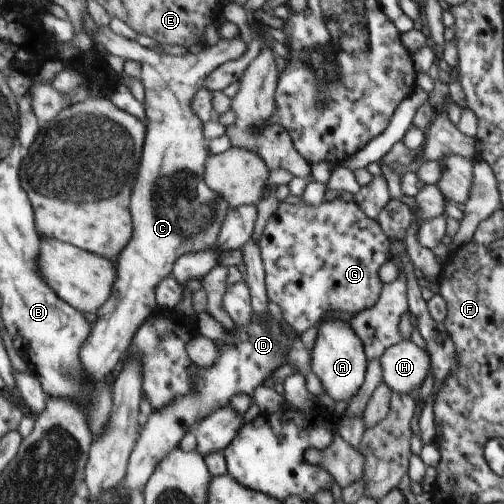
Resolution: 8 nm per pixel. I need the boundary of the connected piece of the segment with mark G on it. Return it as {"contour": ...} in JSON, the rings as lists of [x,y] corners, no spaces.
{"contour":[[[337,196],[317,206],[279,203],[264,225],[258,247],[267,298],[279,306],[283,320],[297,336],[318,324],[327,312],[356,314],[373,307],[382,290],[378,268],[390,258],[390,243],[378,221],[367,218],[353,200],[344,201]]]}

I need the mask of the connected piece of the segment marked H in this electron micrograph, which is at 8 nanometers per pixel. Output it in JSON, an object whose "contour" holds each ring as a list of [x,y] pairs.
{"contour":[[[399,341],[380,356],[382,380],[395,393],[409,395],[418,392],[430,372],[427,351],[411,341]]]}

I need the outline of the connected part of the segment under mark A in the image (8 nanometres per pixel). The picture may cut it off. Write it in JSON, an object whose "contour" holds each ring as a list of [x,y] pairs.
{"contour":[[[337,318],[323,319],[318,324],[316,338],[310,354],[310,372],[320,380],[323,390],[333,400],[349,400],[361,390],[365,372],[365,355],[362,342],[353,332],[350,324]]]}

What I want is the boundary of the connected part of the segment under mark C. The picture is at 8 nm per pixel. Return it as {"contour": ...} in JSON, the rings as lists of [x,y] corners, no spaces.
{"contour":[[[89,16],[83,20],[81,31],[93,41],[93,49],[121,56],[124,61],[140,63],[138,80],[144,88],[142,105],[146,116],[141,166],[129,200],[133,234],[119,254],[115,288],[112,288],[110,298],[95,312],[97,319],[91,323],[92,332],[79,352],[86,380],[95,384],[117,366],[138,328],[157,310],[155,290],[159,283],[171,276],[174,263],[187,253],[211,248],[218,238],[230,207],[219,193],[205,183],[208,142],[201,133],[203,122],[192,109],[192,100],[205,86],[206,76],[220,64],[235,60],[246,51],[246,45],[240,38],[220,38],[215,46],[205,45],[195,54],[165,54],[142,47],[136,41],[111,32],[108,27],[95,29]]]}

